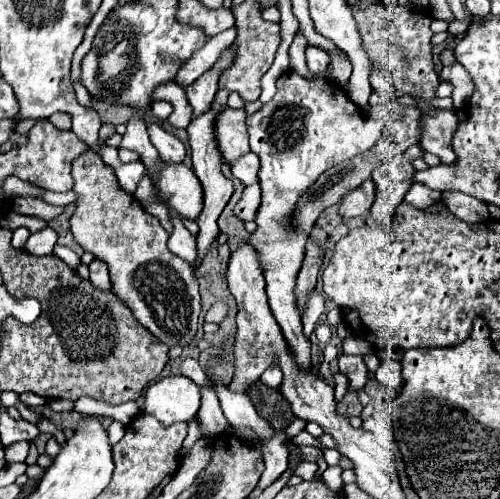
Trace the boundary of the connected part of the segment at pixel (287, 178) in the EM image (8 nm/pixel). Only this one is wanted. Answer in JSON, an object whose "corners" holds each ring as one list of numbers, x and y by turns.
{"corners":[[290,69,278,79,276,89,276,95,246,119,250,149,260,157,258,183,262,187,262,205,256,215,258,229,250,235,250,241,260,253,268,303,284,333,288,351,300,369,310,369,310,341,302,335,294,297,296,273,304,259,306,237,292,237,292,233,284,229,284,221,288,221,288,213,296,207,300,193,304,193,320,173,372,149,382,137,384,123,372,121,366,115,362,117,360,109,350,101,344,89,328,79,310,81]]}

